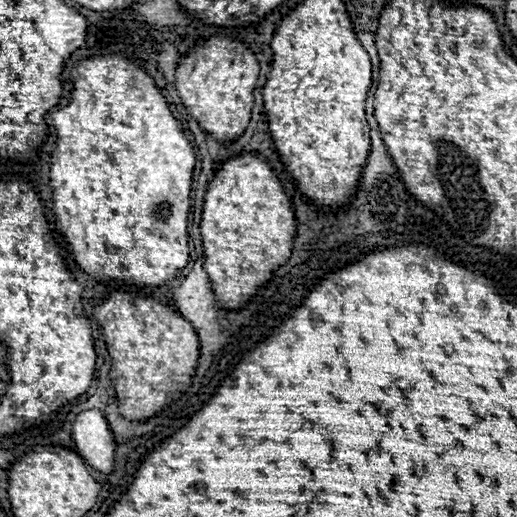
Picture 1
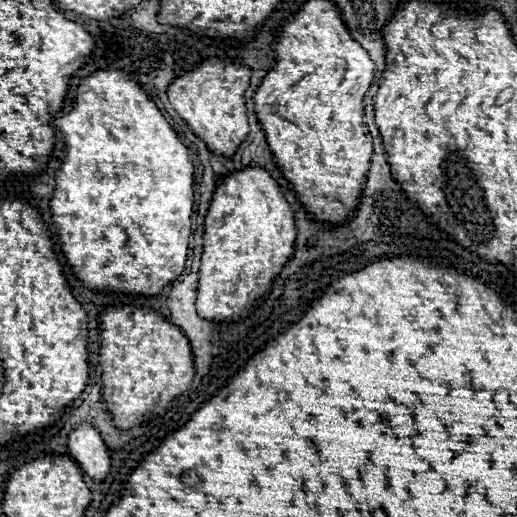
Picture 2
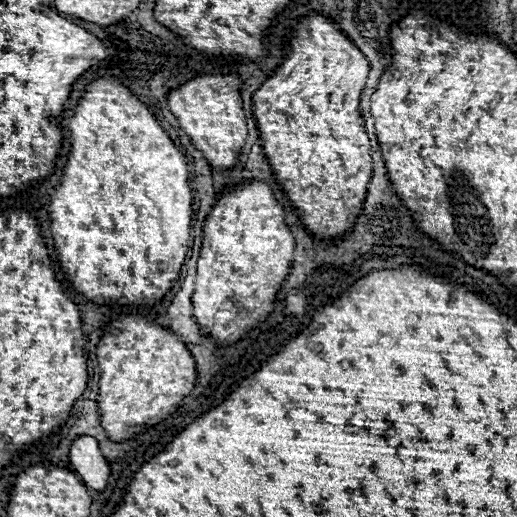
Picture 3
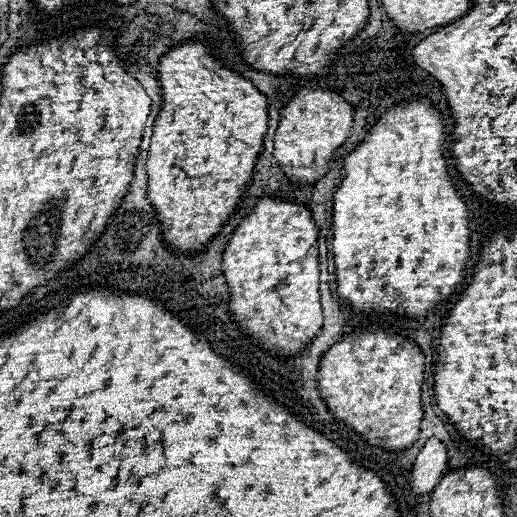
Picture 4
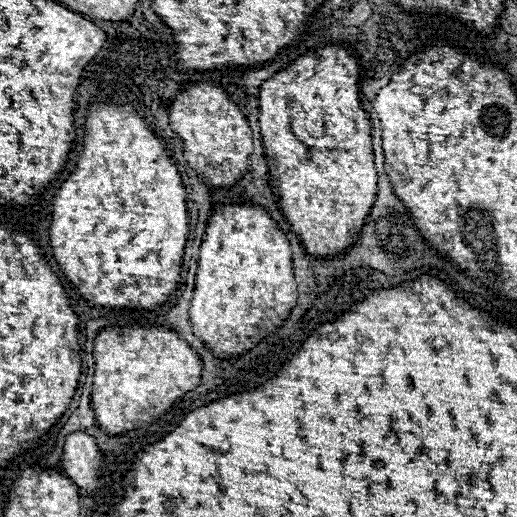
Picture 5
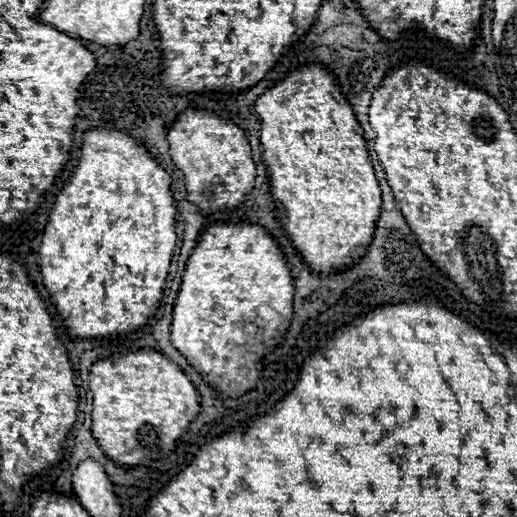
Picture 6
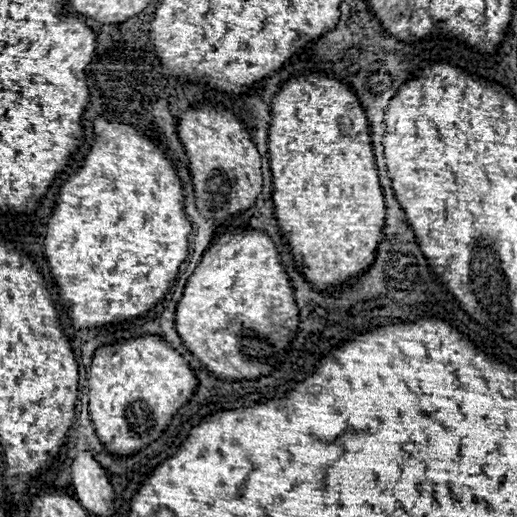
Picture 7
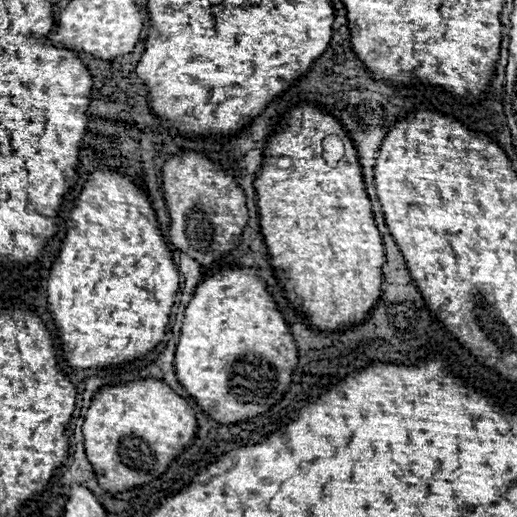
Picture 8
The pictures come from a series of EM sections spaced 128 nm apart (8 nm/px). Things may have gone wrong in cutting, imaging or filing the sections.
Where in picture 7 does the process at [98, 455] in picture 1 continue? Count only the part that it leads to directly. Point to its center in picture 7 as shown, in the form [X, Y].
[92, 486]

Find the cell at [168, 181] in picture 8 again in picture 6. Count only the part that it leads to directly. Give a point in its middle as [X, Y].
[210, 150]

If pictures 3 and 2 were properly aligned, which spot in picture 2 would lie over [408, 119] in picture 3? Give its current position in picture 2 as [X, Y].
[408, 119]

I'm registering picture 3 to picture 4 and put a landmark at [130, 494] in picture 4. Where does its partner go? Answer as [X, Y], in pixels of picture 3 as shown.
[382, 493]

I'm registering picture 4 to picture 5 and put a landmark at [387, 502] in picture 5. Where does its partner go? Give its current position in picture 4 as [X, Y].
[119, 512]

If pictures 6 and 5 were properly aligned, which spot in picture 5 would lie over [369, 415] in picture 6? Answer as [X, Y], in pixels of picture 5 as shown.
[365, 401]

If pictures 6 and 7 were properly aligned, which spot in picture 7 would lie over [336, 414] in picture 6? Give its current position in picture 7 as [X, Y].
[342, 403]

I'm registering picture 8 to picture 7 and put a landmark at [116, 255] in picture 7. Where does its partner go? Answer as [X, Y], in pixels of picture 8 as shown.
[114, 291]

